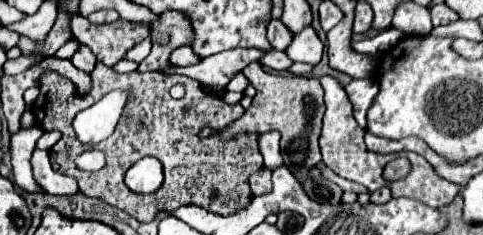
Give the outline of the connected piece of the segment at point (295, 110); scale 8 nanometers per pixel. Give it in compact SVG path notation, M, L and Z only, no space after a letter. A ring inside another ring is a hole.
M251 62L243 70L247 80L255 86L257 94L253 98L251 108L229 128L219 132L225 140L237 136L237 134L255 133L262 134L279 130L281 132L281 152L283 160L291 170L299 176L305 176L307 166L321 162L321 150L319 150L319 134L321 134L321 118L325 114L325 102L323 102L323 88L317 78L305 78L305 76L273 76L263 72L259 62Z

